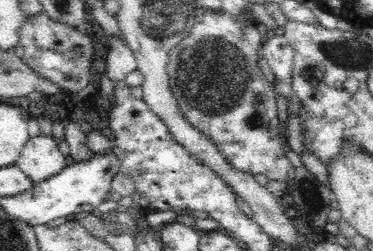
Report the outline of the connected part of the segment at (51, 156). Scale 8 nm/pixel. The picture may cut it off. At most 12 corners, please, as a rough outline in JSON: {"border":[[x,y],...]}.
{"border":[[51,135],[28,138],[16,164],[34,183],[60,173],[66,156]]}

